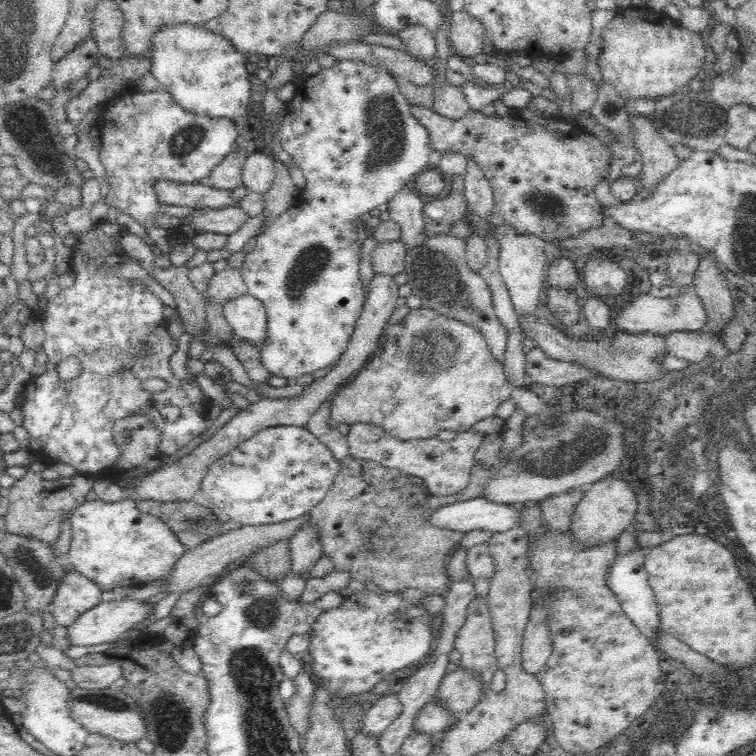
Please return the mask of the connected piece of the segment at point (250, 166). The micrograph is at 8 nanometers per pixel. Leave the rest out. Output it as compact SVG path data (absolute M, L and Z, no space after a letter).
M263 149L249 152L243 169L243 182L249 192L266 196L275 176L273 155Z

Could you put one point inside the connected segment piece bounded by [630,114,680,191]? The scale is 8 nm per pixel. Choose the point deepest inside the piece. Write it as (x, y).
(659, 159)

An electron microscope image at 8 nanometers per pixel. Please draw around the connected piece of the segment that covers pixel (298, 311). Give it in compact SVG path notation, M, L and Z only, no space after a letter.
M341 60L330 68L322 69L312 76L305 76L302 84L295 87L295 95L292 100L286 104L285 117L279 128L279 140L284 149L296 163L296 168L300 169L306 178L306 187L298 191L297 199L295 199L289 209L284 211L279 219L262 234L257 236L256 246L246 254L242 263L240 272L242 279L247 287L247 294L263 302L267 313L267 331L265 336L267 339L260 351L260 362L264 368L272 375L281 376L293 381L302 376L302 374L312 374L316 370L322 370L326 366L334 366L337 360L344 354L348 341L352 336L356 321L362 314L365 302L366 288L362 285L358 270L360 262L360 243L355 232L355 225L361 224L360 217L363 214L371 212L374 214L376 208L382 209L386 207L388 202L406 186L410 178L416 177L420 172L430 170L430 156L434 152L430 144L430 135L428 131L414 118L409 107L409 101L404 94L396 86L391 72L385 68L374 66L362 61Z

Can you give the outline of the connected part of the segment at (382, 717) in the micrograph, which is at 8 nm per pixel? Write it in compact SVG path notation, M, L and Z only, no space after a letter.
M384 695L367 710L355 729L364 731L366 735L377 739L398 718L402 710L398 695Z

